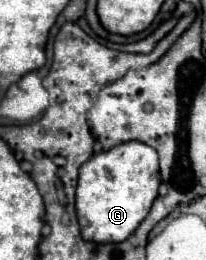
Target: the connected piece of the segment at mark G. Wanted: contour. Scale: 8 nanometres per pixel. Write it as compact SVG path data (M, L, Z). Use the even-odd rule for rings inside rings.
M123 142L111 150L93 154L79 168L77 182L77 222L83 240L89 242L123 242L147 216L161 184L159 156L143 142Z

